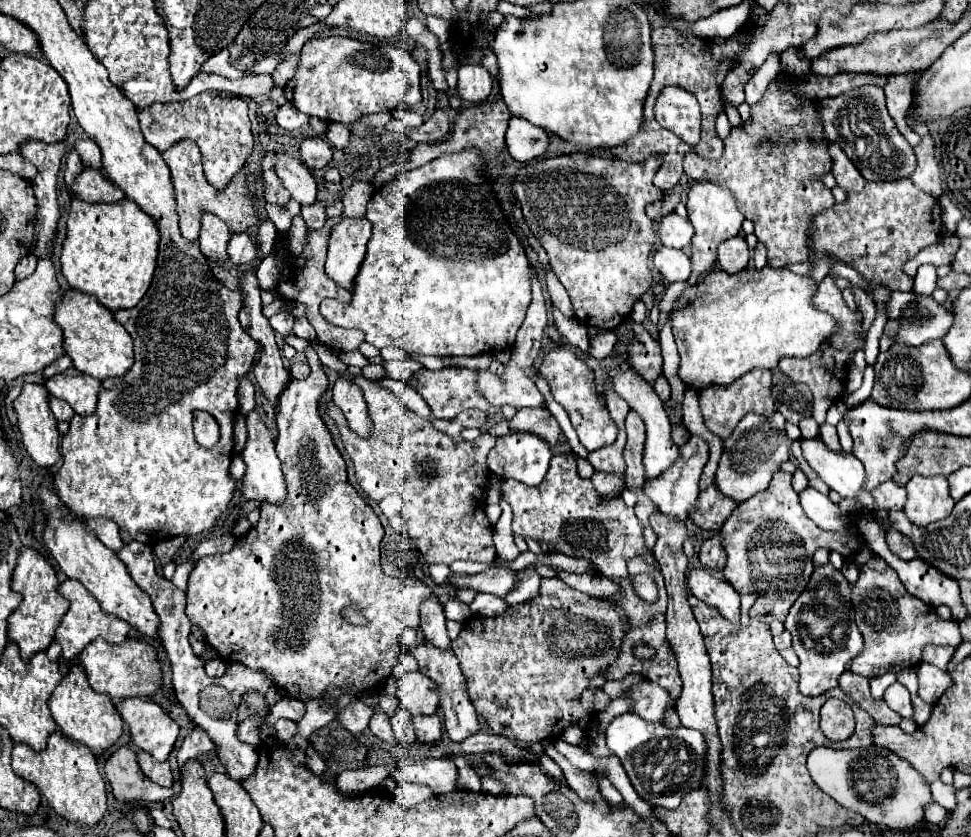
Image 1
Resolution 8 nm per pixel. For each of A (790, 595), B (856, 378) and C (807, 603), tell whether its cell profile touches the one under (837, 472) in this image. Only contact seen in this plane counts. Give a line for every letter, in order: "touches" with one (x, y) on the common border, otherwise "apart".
A: touches (865, 510)
B: apart
C: apart

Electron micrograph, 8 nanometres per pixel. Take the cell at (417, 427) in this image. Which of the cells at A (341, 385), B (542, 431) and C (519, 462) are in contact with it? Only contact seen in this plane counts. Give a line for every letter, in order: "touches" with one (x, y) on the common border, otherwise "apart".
A: touches (367, 412)
B: touches (490, 434)
C: touches (487, 455)

